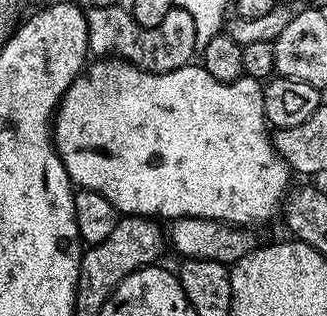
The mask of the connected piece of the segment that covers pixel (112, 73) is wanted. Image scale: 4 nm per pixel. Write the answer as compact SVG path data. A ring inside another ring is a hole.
M111 63L97 67L90 75L88 73L78 75L61 97L55 112L55 142L70 180L78 188L107 197L107 201L111 201L111 205L115 205L118 212L125 217L156 217L158 220L171 219L170 221L178 221L182 218L199 218L208 221L222 219L221 223L225 225L267 222L276 213L277 206L281 203L281 191L289 187L291 170L284 157L278 154L274 140L271 138L271 128L265 121L263 109L265 93L262 84L248 77L242 77L233 83L215 81L215 77L211 77L211 73L207 73L200 65L188 65L175 71L146 73L132 65L118 64Z

